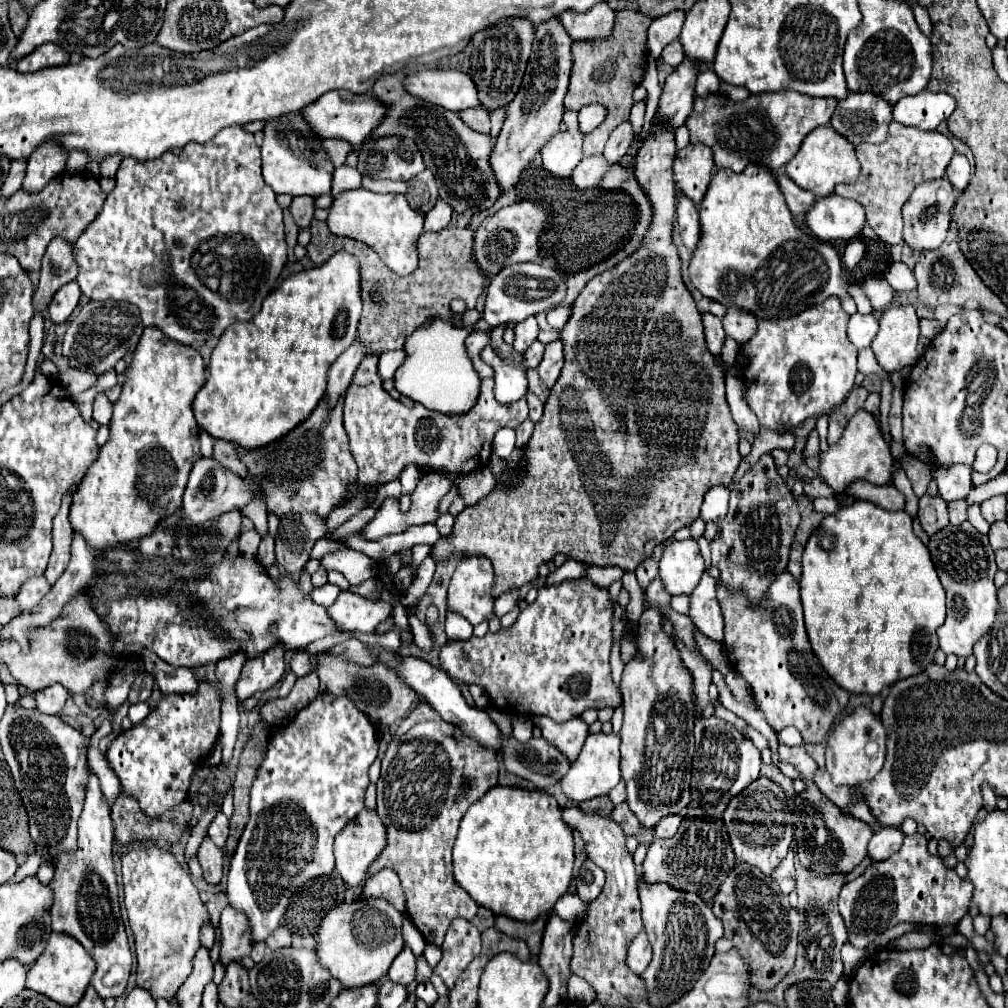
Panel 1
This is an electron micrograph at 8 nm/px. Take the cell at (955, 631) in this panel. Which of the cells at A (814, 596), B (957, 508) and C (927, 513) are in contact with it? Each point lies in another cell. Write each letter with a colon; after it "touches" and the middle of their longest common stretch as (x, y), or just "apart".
A: touches (944, 594)
B: touches (957, 524)
C: touches (938, 529)

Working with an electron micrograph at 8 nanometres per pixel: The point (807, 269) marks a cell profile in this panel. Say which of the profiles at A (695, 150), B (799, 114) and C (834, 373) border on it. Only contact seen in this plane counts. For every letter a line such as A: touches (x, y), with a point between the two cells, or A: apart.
A: touches (707, 187)
B: touches (745, 167)
C: touches (809, 308)

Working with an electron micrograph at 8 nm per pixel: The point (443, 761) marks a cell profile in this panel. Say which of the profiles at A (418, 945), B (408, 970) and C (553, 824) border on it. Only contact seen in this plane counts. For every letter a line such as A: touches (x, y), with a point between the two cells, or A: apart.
A: touches (416, 927)
B: apart
C: touches (455, 842)

